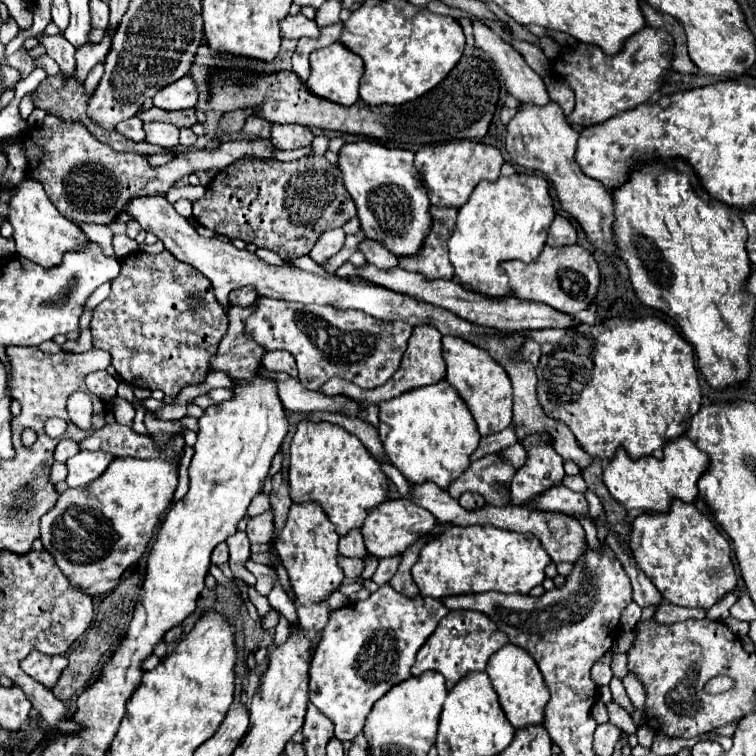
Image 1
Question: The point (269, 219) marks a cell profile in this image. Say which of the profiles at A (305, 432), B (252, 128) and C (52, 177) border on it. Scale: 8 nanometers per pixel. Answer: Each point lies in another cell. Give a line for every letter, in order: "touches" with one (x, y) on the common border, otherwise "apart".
A: apart
B: apart
C: touches (243, 156)

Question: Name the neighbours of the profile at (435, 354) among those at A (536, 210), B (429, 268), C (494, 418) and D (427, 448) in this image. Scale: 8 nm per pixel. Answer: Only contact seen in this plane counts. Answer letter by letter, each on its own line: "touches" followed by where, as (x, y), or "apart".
A: apart
B: apart
C: touches (442, 356)
D: touches (411, 389)

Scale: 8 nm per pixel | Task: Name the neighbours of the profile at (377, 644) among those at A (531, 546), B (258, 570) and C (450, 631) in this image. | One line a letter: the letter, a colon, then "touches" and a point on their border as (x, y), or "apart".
A: touches (429, 596)
B: apart
C: touches (425, 642)

